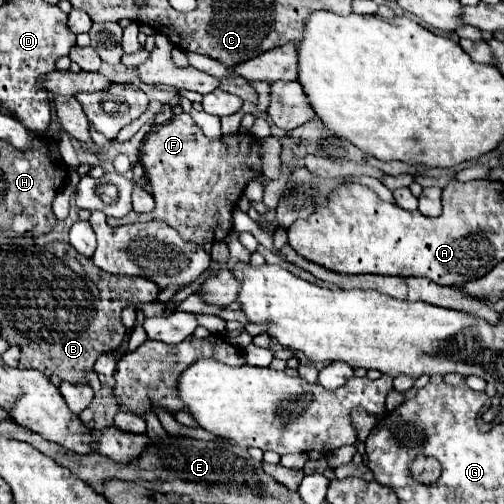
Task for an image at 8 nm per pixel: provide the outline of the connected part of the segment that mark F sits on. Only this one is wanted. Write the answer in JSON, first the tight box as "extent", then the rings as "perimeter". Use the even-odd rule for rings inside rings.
{"extent":[140,113,268,247],"perimeter":[[[188,113],[174,115],[168,123],[156,125],[156,131],[148,133],[140,149],[140,163],[144,165],[144,173],[150,181],[152,197],[156,201],[156,209],[148,213],[148,217],[166,219],[166,223],[178,229],[182,239],[198,243],[200,247],[204,247],[206,243],[220,243],[228,237],[228,233],[232,231],[232,213],[250,181],[258,179],[264,187],[268,185],[268,179],[262,173],[262,145],[256,137],[252,137],[246,131],[238,131],[222,135],[218,139],[210,139],[198,129],[198,125],[192,121]]]}

